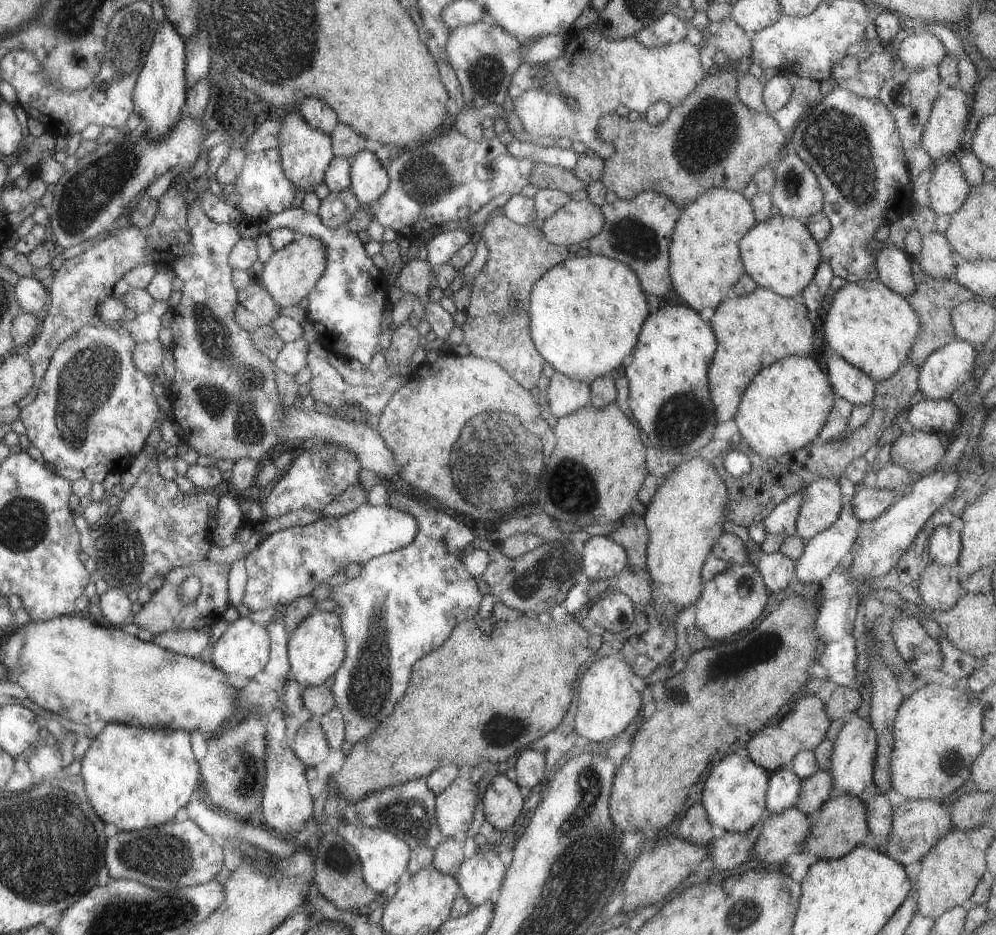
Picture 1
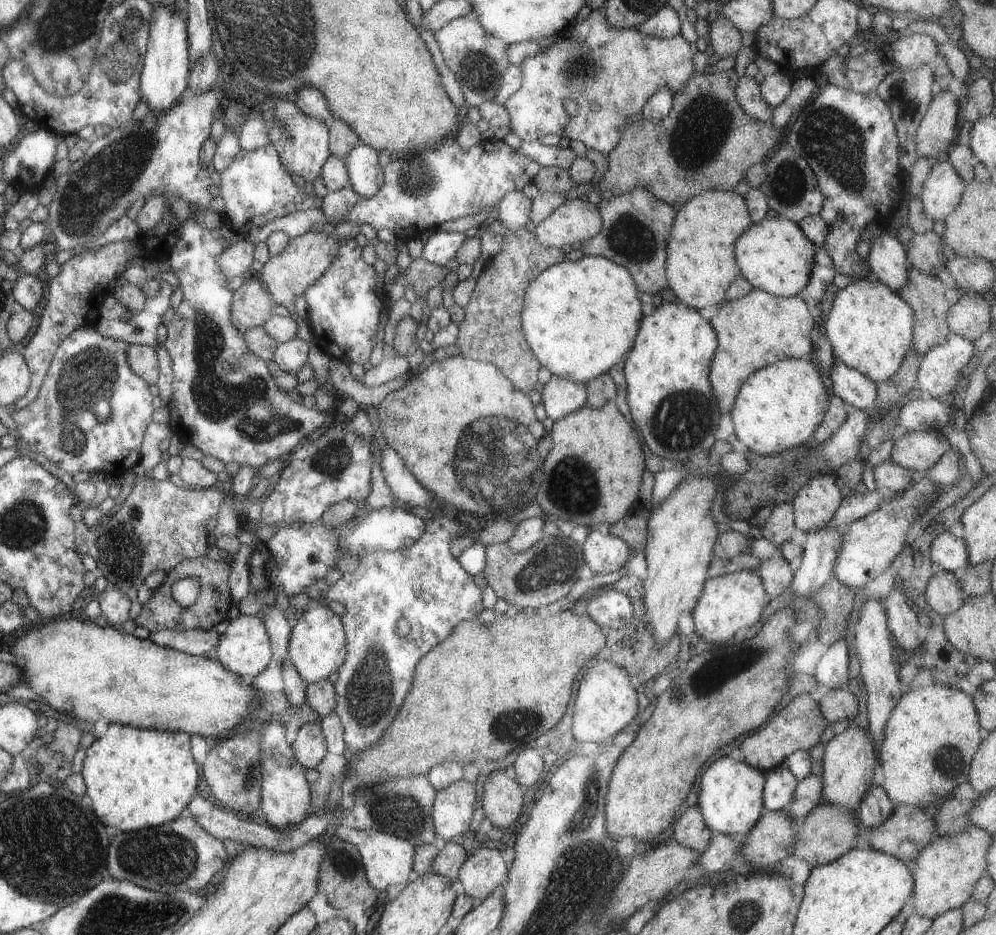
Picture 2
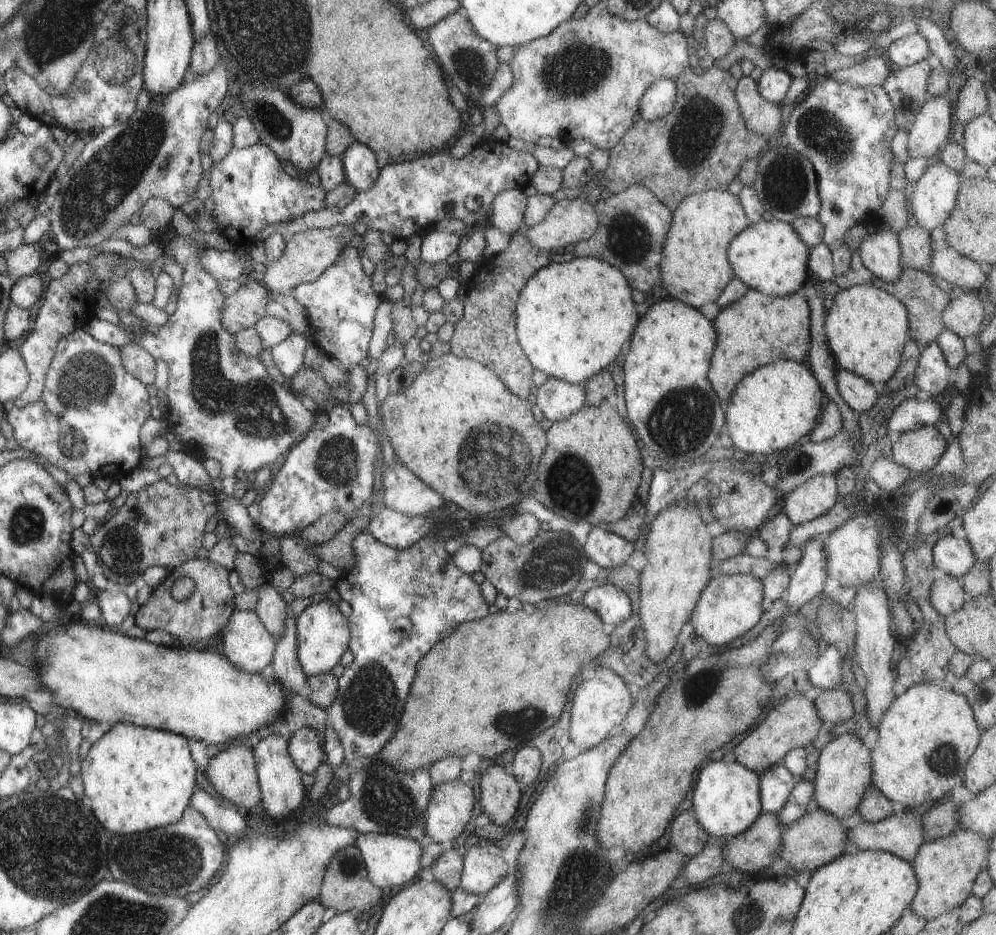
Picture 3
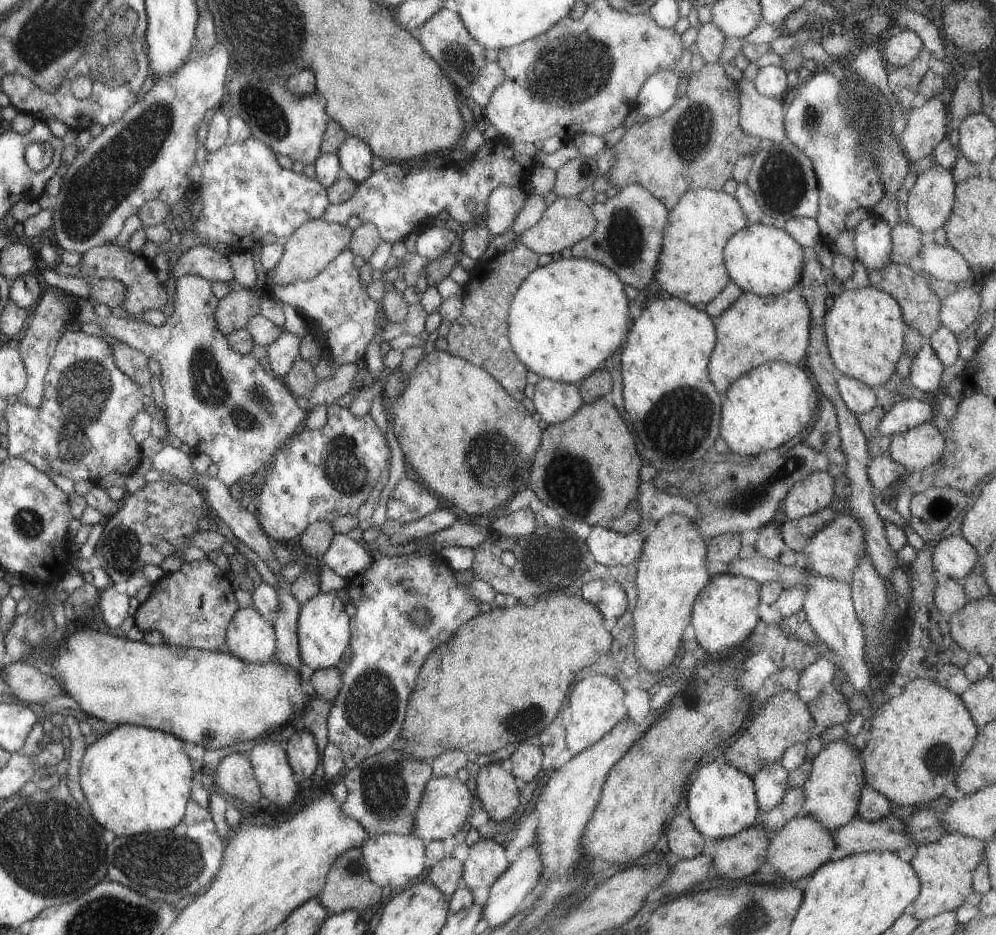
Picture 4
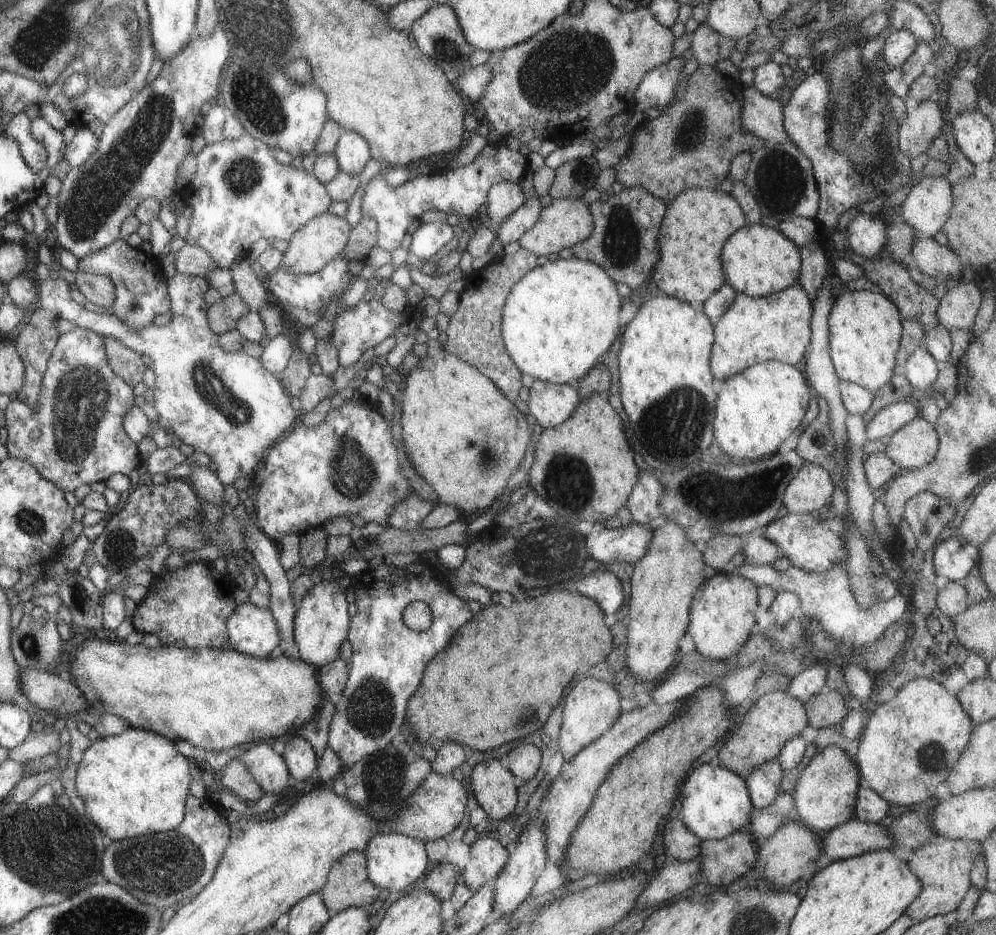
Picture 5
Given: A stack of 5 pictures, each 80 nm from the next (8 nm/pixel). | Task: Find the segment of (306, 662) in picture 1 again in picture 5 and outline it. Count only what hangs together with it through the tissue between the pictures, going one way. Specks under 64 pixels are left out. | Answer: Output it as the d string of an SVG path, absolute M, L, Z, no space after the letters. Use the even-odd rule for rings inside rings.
M321 580L307 591L298 602L293 618L293 636L297 646L298 658L302 662L319 668L337 658L339 646L347 637L350 618L347 614L348 603L343 588L335 580Z

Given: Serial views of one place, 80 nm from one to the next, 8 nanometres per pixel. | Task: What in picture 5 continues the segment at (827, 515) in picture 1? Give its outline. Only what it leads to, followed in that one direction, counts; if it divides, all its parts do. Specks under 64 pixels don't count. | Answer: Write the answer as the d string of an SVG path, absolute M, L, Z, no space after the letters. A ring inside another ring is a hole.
M804 462L782 494L787 513L807 515L818 512L827 502L834 483L828 472L820 466Z

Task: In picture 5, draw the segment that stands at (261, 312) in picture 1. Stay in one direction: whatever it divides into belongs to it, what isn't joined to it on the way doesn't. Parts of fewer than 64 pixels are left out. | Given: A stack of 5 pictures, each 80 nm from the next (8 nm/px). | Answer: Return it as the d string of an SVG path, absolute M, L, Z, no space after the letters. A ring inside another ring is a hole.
M234 293L221 297L215 304L208 306L205 312L207 326L215 335L224 334L235 329L237 318L248 314L249 308Z

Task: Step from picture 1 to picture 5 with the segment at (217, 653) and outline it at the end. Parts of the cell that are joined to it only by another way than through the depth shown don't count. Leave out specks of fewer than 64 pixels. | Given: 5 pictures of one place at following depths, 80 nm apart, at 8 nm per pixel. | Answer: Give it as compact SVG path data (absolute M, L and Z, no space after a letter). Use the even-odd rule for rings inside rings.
M249 602L237 605L226 623L227 646L240 654L268 658L279 643L271 612Z

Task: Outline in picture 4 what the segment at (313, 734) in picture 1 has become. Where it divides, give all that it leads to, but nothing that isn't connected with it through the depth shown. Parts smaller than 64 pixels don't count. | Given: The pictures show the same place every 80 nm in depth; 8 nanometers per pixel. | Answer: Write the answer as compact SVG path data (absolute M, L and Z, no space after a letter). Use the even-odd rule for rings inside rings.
M292 730L292 734L287 737L284 754L291 770L301 779L311 776L320 762L316 742L306 730Z

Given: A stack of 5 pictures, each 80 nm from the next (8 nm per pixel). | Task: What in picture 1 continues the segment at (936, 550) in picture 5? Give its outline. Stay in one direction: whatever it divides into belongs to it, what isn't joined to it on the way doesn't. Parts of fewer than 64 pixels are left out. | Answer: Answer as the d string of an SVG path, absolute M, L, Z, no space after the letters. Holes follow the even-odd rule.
M948 525L938 526L932 530L927 546L931 561L949 567L960 556L960 532Z

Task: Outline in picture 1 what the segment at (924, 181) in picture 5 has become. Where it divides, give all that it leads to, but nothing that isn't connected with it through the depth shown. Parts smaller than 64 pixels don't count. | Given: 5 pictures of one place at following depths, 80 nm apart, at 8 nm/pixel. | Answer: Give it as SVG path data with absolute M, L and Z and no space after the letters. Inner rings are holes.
M956 154L949 155L944 162L939 162L930 177L929 208L936 214L953 214L968 195L970 186L965 182L956 157Z

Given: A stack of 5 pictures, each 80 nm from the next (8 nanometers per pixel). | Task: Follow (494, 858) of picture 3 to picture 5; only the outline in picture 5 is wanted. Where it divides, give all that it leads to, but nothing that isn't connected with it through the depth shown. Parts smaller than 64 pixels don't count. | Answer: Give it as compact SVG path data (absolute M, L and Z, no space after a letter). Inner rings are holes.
M485 834L469 846L469 861L460 870L463 884L475 892L492 881L507 862L509 847L493 834Z

